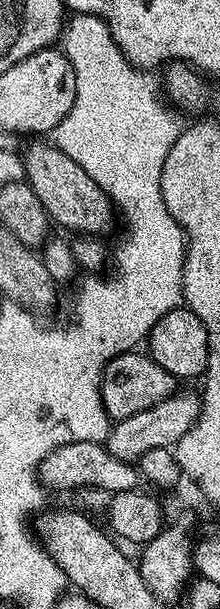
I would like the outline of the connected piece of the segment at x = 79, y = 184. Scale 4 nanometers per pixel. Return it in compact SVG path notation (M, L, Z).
M31 141L27 148L21 151L24 165L25 182L33 189L33 193L37 193L37 201L41 201L41 205L47 210L47 218L52 224L60 223L63 227L68 227L71 233L80 235L102 236L102 231L110 229L114 223L117 223L117 212L112 204L110 197L101 189L101 185L97 185L97 181L93 181L93 177L89 177L89 173L85 173L85 169L81 169L81 165L77 165L77 161L73 161L73 157L55 146L54 142L39 143L43 141Z

